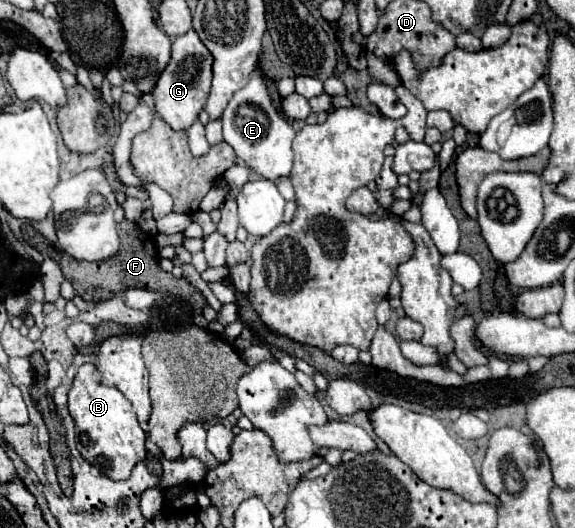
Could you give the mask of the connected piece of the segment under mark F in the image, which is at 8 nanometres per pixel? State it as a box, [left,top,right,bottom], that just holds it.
[23,221,207,315]

